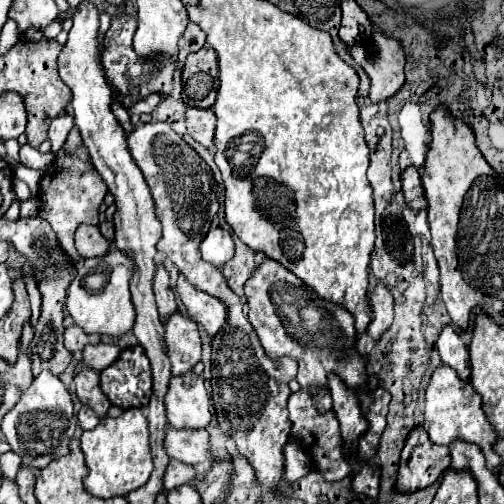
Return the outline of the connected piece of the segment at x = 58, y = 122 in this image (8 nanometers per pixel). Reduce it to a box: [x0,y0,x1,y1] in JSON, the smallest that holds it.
[48,115,74,153]

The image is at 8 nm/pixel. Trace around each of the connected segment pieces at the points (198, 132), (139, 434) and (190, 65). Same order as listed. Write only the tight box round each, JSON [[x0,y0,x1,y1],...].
[[186,107,216,147],[80,407,152,499],[182,47,218,81]]

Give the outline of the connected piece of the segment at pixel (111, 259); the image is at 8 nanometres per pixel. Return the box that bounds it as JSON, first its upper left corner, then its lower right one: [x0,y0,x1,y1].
[66,249,134,337]

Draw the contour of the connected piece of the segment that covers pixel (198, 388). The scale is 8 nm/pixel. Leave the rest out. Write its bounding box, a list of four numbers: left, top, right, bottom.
[164,375,212,429]

